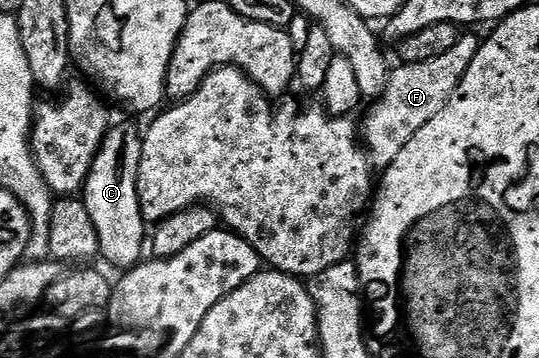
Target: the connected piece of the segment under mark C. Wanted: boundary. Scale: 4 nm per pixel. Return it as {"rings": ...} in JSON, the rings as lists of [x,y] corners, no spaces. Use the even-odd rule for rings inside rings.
{"rings":[[[114,123],[105,135],[83,190],[87,214],[91,214],[95,234],[99,234],[100,255],[120,270],[142,263],[144,252],[147,252],[147,225],[139,206],[137,189],[142,139],[142,133],[139,128],[137,132],[135,125]]]}

